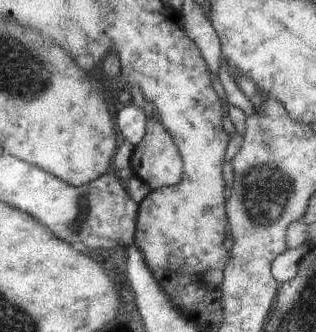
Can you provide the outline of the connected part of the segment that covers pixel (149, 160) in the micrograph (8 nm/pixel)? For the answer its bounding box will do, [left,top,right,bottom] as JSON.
[130,113,183,190]

